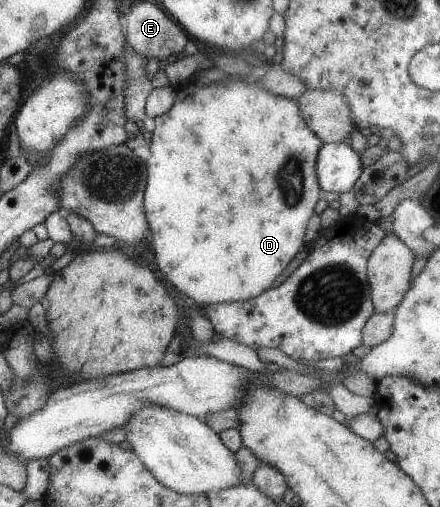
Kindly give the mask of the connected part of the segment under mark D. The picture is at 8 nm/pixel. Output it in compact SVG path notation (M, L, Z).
M231 75L230 78L224 78L208 86L198 86L192 81L182 80L177 85L177 99L174 101L174 106L163 115L157 116L155 120L156 128L149 146L151 156L147 160L144 216L150 226L149 238L153 250L156 250L155 258L158 260L160 270L180 292L184 292L183 297L192 298L198 304L206 304L206 306L234 304L234 302L258 298L259 294L274 284L276 276L286 268L286 264L292 262L292 258L300 252L300 248L304 247L306 224L314 214L314 207L324 192L316 174L316 156L323 144L322 140L308 128L296 100L274 96L271 92L260 88L258 82L238 75Z

